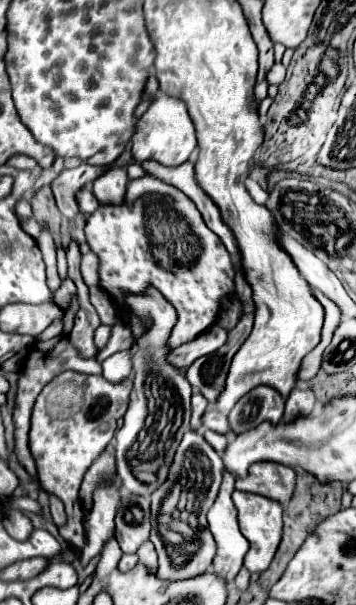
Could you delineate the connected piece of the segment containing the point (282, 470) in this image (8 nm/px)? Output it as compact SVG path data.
M256 462L250 466L246 478L236 480L236 488L288 504L294 492L294 480L296 474L288 466L276 462Z

